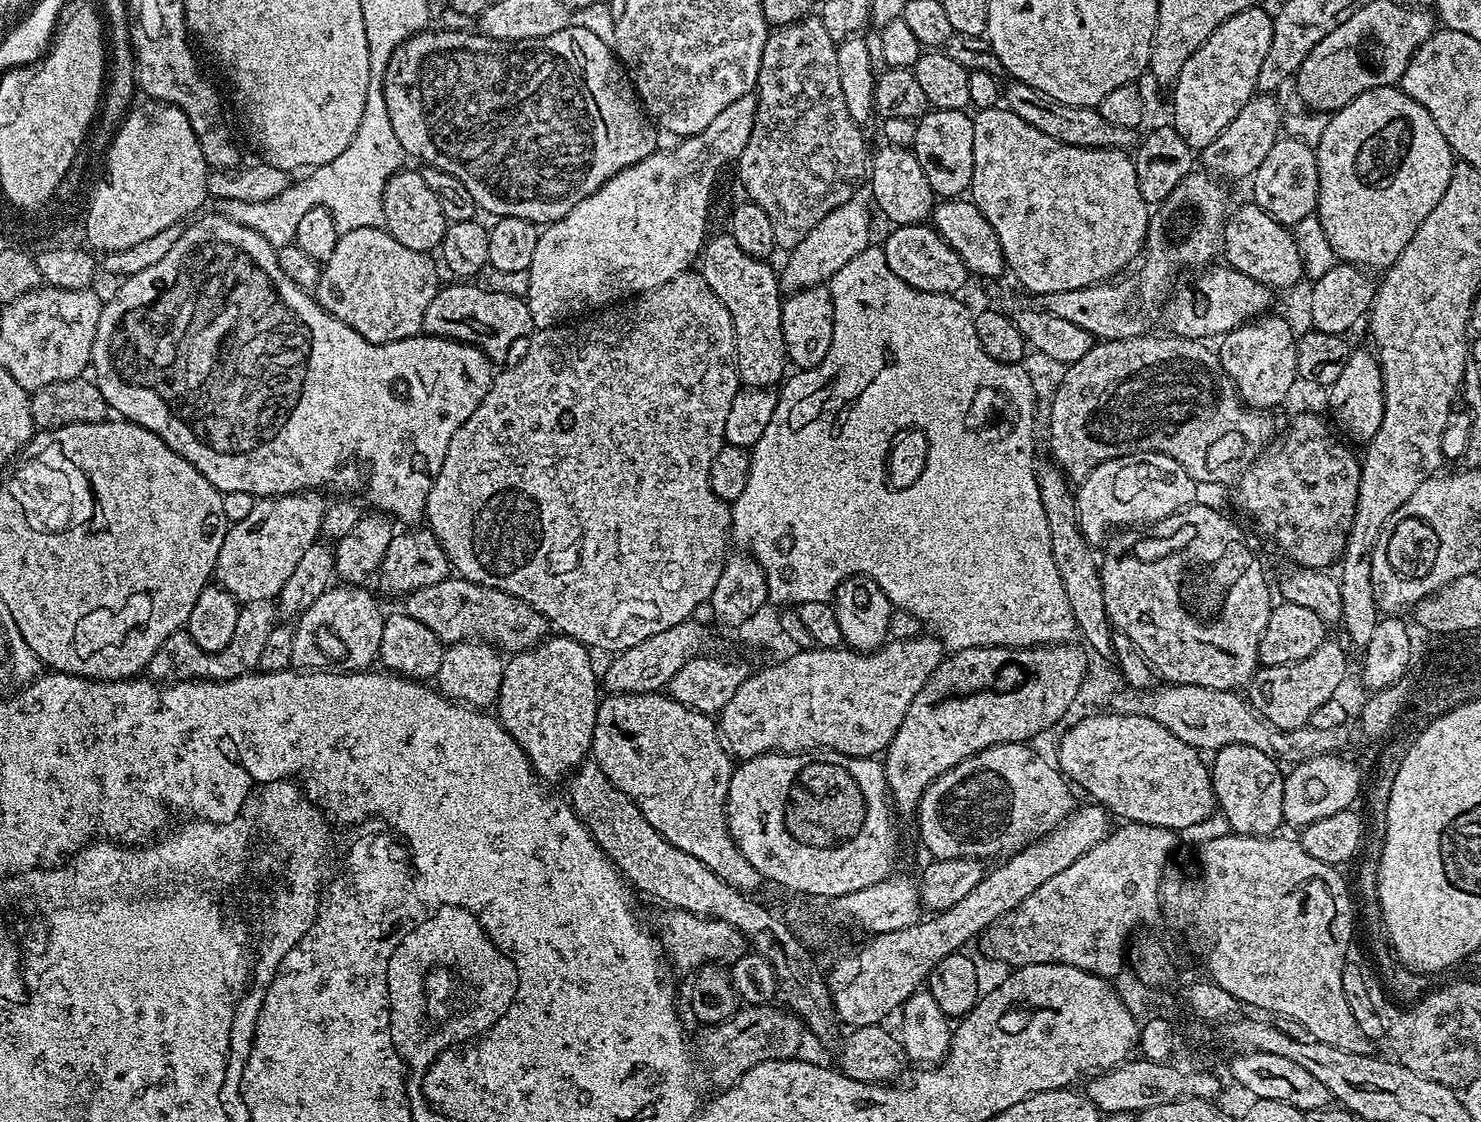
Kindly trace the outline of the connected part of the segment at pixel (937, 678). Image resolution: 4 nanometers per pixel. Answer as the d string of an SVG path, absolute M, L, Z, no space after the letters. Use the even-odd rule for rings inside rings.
M1077 644L967 648L945 655L910 702L898 734L882 756L895 811L915 813L929 784L982 750L995 744L1032 742L1039 732L1055 729L1087 673L1089 653Z

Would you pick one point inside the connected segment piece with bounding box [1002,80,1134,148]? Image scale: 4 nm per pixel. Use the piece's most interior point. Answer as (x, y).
(1073, 126)

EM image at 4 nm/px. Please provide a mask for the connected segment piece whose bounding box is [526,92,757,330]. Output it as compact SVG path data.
M752 92L743 95L742 98L738 98L734 102L730 102L730 106L726 106L726 110L722 110L722 112L714 118L714 122L710 122L700 133L681 139L675 148L657 150L642 162L638 162L629 168L624 168L614 178L610 178L603 184L594 194L590 194L590 198L578 202L578 206L574 206L574 210L570 210L570 214L566 214L560 220L556 220L552 224L547 225L540 233L538 246L534 246L534 258L528 267L528 273L530 274L530 290L528 291L526 299L528 301L528 309L530 310L533 329L555 328L565 322L571 321L573 318L580 318L585 314L591 313L588 312L591 308L603 310L609 306L615 305L617 302L623 302L631 297L638 296L642 292L654 290L658 286L662 286L662 282L670 282L670 278L678 278L678 274L689 271L689 269L697 263L698 257L701 255L702 249L706 243L704 231L708 228L708 203L712 200L712 187L716 184L716 175L718 175L728 163L729 167L733 162L739 160L742 150L746 150L746 142L750 142L750 130L754 130L756 110L756 95Z

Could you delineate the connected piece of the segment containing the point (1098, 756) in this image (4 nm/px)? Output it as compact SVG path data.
M1113 711L1108 716L1104 715L1086 717L1060 736L1060 749L1055 759L1061 773L1077 789L1085 788L1095 803L1108 809L1113 817L1121 816L1121 821L1169 828L1177 834L1183 833L1183 828L1198 827L1211 812L1217 811L1218 801L1212 789L1212 774L1199 751L1175 737L1153 718L1123 716Z

